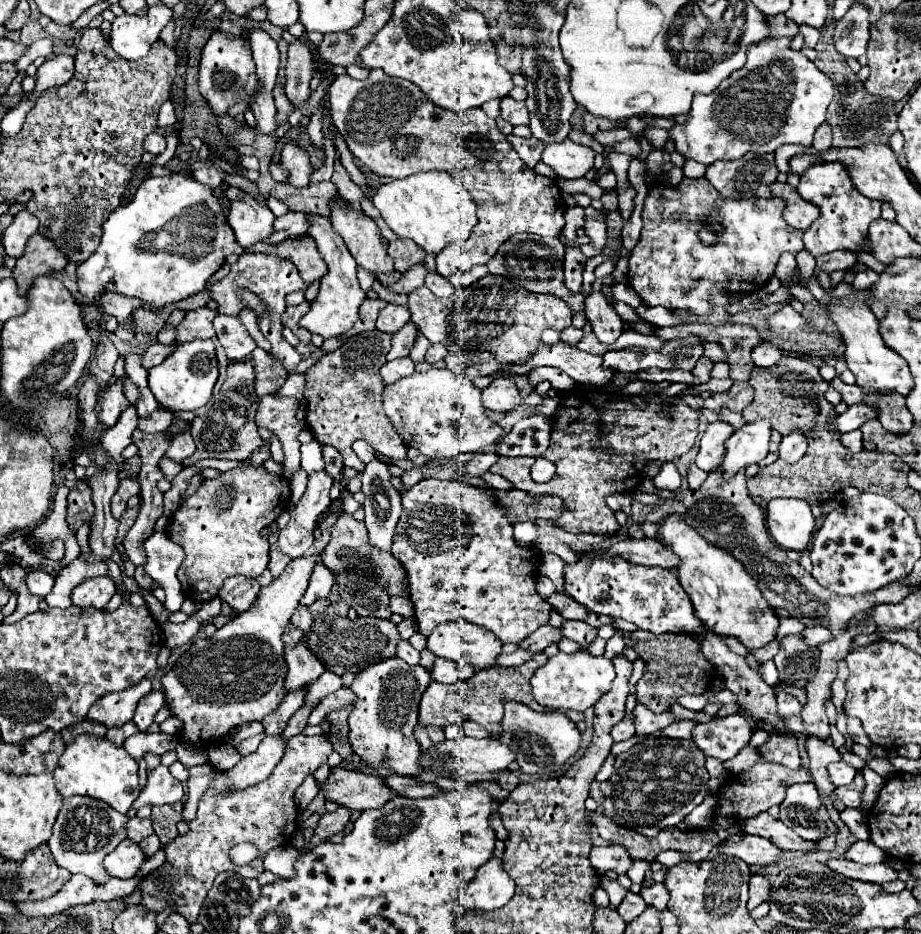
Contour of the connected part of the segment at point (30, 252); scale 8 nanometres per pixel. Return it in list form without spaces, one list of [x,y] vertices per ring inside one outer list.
[[[35,234],[29,238],[25,246],[25,254],[17,260],[11,278],[17,282],[17,292],[25,296],[33,278],[41,274],[61,272],[65,266],[67,266],[67,258],[53,246],[53,242]]]

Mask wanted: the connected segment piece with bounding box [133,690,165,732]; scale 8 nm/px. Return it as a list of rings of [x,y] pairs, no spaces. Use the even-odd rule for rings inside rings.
[[[151,690],[145,698],[139,700],[135,716],[133,716],[133,722],[137,724],[137,728],[141,732],[145,732],[153,724],[153,718],[155,718],[157,710],[163,706],[163,700],[165,700],[165,696],[159,690]]]

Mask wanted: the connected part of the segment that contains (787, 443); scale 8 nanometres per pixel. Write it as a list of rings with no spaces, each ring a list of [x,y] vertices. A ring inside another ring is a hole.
[[[791,432],[787,436],[783,436],[781,446],[779,446],[779,458],[785,462],[797,462],[805,450],[807,450],[807,436],[803,432]]]

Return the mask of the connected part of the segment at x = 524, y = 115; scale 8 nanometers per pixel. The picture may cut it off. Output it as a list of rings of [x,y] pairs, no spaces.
[[[503,98],[501,100],[501,118],[507,120],[513,126],[519,124],[529,124],[529,112],[525,108],[525,102],[517,102],[513,98]]]

